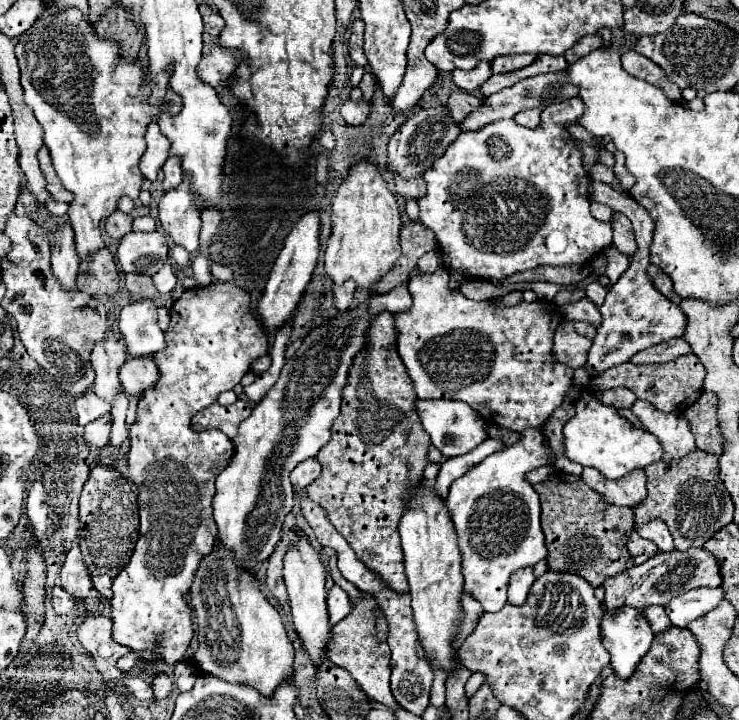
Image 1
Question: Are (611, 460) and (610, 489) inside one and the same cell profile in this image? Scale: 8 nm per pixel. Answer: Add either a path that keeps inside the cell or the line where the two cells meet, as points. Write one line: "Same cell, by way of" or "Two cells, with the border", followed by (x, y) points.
Two cells, with the border (585, 467), (595, 468), (598, 472), (601, 472), (606, 478), (609, 478), (610, 480), (620, 480), (620, 478), (624, 479), (633, 470), (644, 469)

